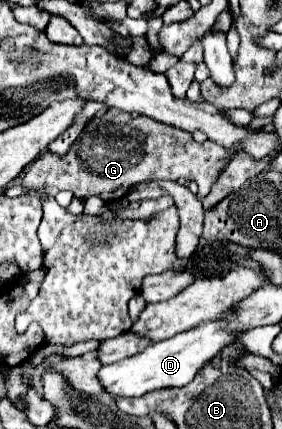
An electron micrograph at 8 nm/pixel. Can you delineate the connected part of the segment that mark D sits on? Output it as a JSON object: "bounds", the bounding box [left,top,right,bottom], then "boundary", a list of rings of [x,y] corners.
{"bounds":[98,322,240,398],"boundary":[[[226,322],[200,324],[198,328],[192,328],[190,332],[182,332],[182,334],[168,338],[168,340],[150,344],[144,352],[140,352],[136,356],[102,366],[98,372],[98,380],[100,380],[102,388],[114,398],[136,398],[146,392],[170,388],[170,386],[180,388],[180,386],[186,386],[188,382],[192,382],[196,372],[208,360],[212,360],[224,346],[232,344],[238,336],[240,334],[230,332]]]}

